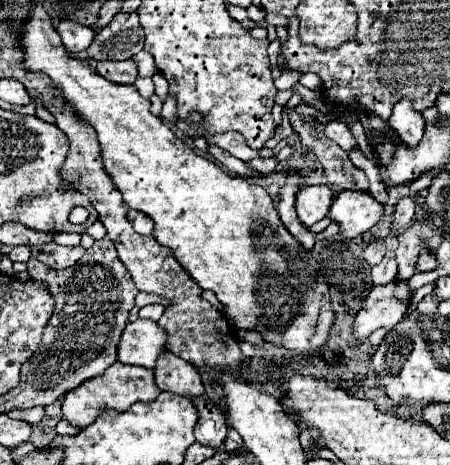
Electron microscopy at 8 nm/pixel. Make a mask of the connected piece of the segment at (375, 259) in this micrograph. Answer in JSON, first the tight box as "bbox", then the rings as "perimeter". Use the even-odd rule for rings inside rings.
{"bbox":[362,239,386,265],"perimeter":[[[374,239],[374,241],[364,249],[362,257],[364,257],[364,261],[366,261],[368,265],[378,265],[378,263],[382,261],[384,253],[386,253],[384,241],[382,241],[382,239]]]}

